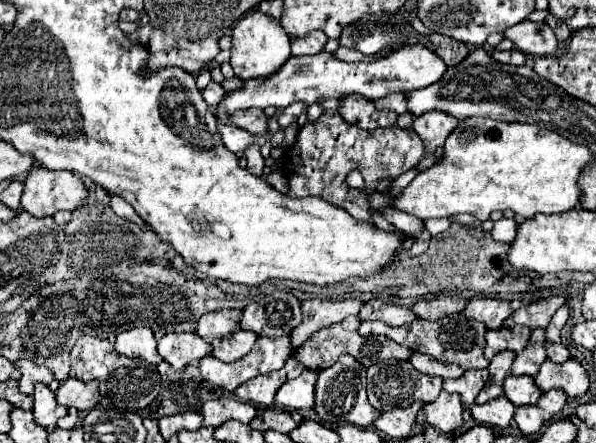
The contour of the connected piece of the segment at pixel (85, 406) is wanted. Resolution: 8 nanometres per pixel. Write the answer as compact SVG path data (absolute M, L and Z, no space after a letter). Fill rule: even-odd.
M75 377L65 379L57 389L57 401L65 407L75 407L79 411L91 411L99 403L97 383L83 383Z

